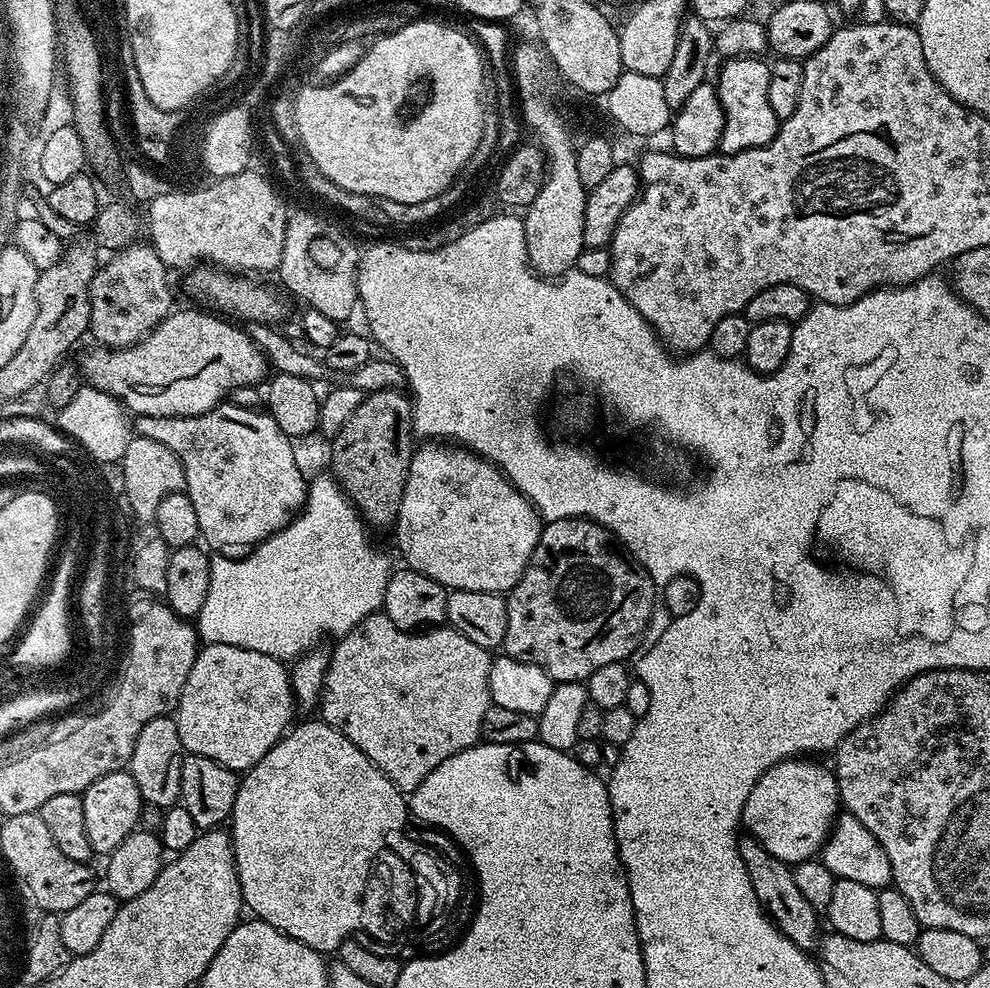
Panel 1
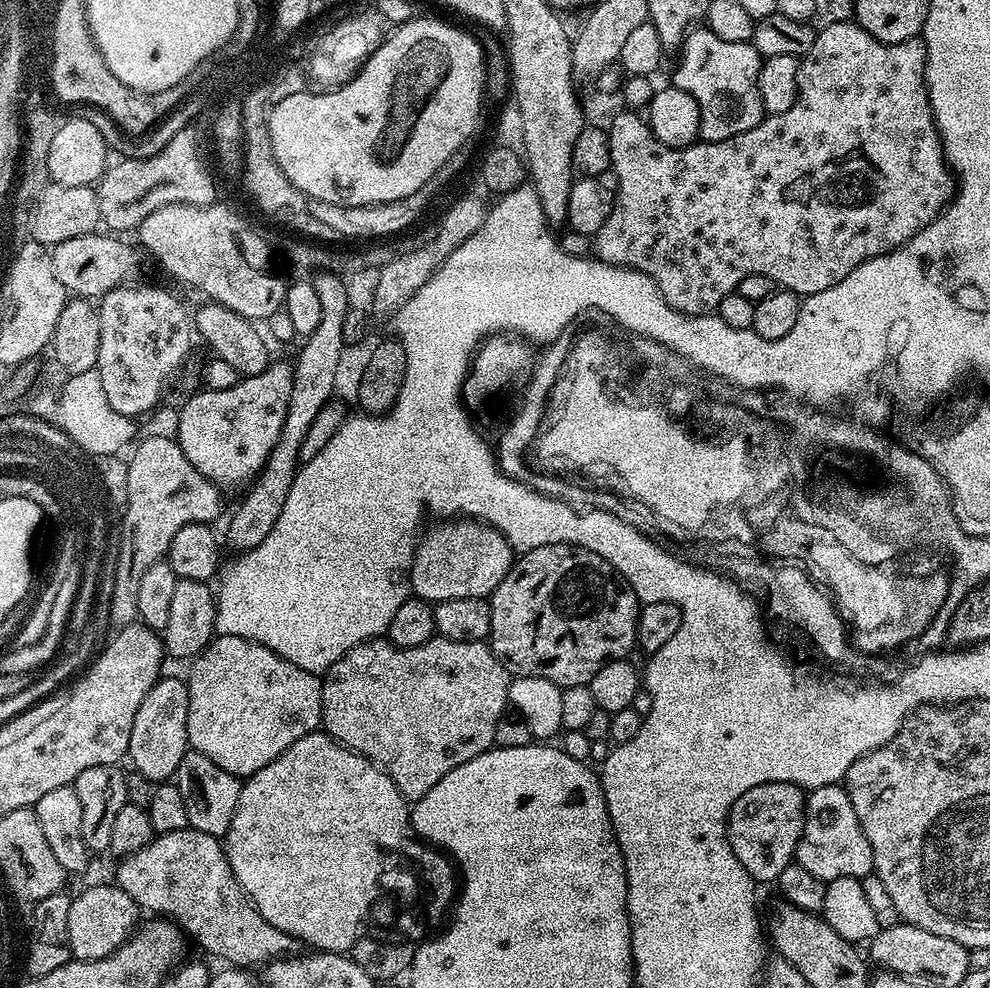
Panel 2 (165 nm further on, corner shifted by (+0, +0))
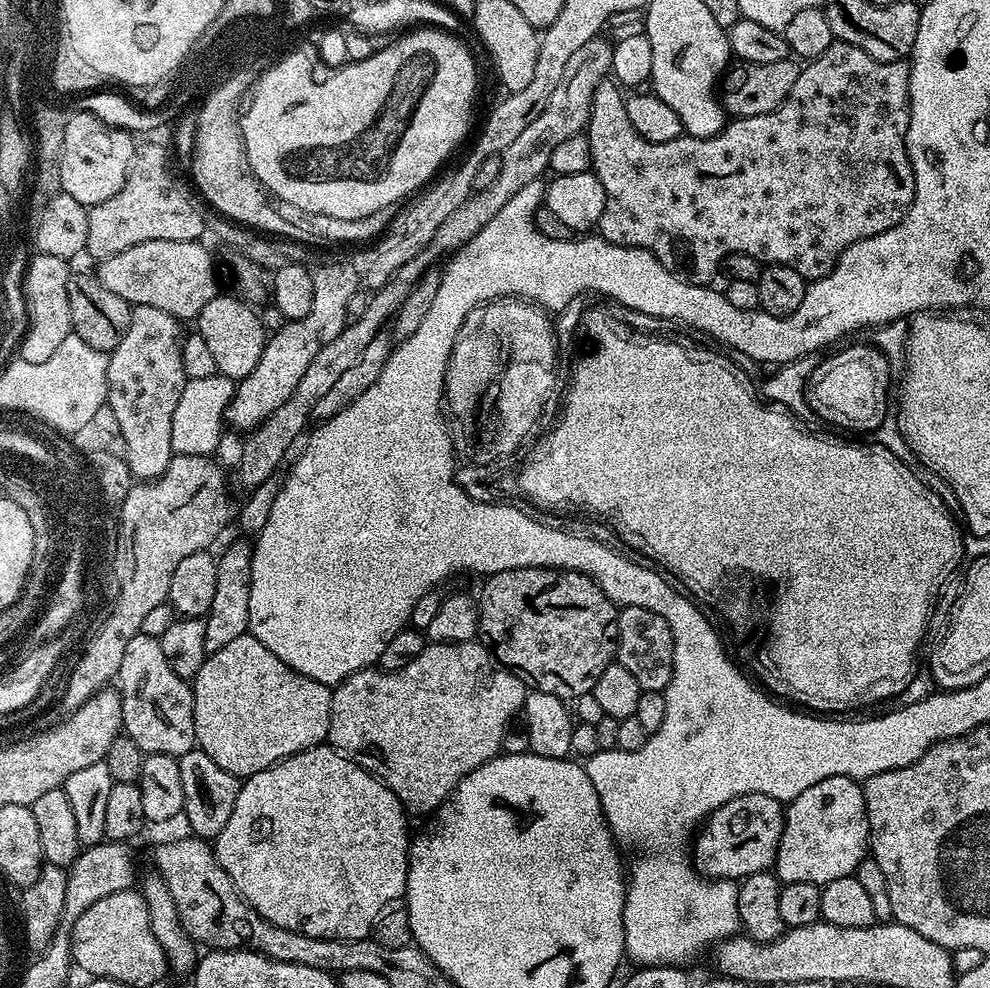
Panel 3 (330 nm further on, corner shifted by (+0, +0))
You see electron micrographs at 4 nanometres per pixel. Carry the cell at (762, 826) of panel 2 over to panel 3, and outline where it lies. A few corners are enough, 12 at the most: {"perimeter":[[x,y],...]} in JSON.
{"perimeter":[[753,792],[723,804],[695,837],[702,876],[769,871],[785,805]]}

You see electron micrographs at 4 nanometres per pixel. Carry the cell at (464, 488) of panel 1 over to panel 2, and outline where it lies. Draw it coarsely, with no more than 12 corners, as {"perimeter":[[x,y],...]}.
{"perimeter":[[483,520],[421,535],[419,599],[491,597],[514,550]]}

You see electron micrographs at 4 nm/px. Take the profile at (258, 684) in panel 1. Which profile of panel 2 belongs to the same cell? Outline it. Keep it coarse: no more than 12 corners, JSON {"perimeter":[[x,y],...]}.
{"perimeter":[[241,636],[191,661],[191,751],[247,778],[322,724],[322,680]]}

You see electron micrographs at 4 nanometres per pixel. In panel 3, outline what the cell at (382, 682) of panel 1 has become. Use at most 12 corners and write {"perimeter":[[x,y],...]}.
{"perimeter":[[429,643],[332,688],[327,743],[432,814],[501,755],[525,681]]}

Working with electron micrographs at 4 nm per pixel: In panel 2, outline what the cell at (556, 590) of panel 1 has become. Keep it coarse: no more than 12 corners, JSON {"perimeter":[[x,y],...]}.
{"perimeter":[[595,551],[523,553],[490,597],[513,677],[588,684],[637,647],[639,598]]}

